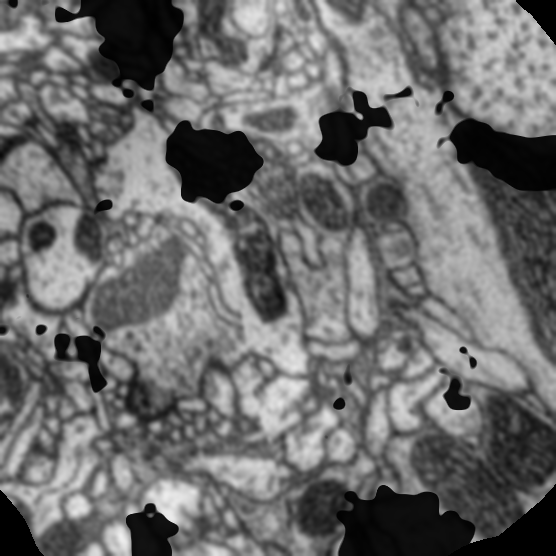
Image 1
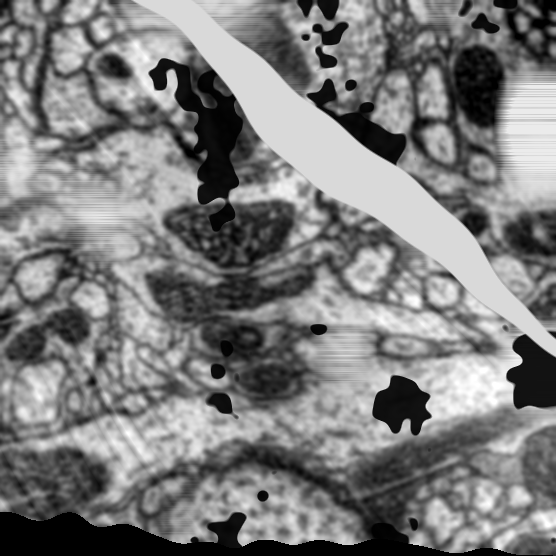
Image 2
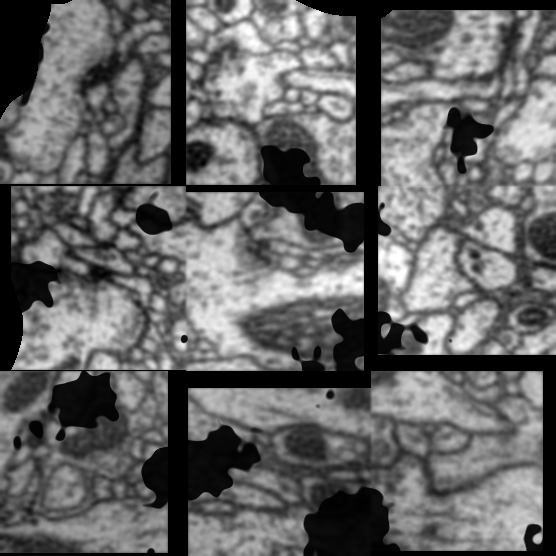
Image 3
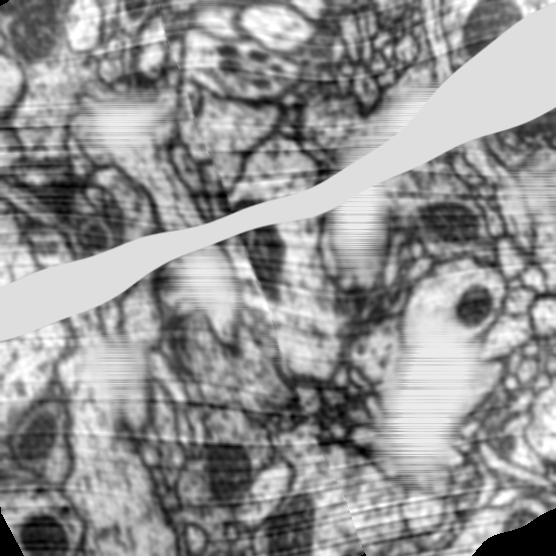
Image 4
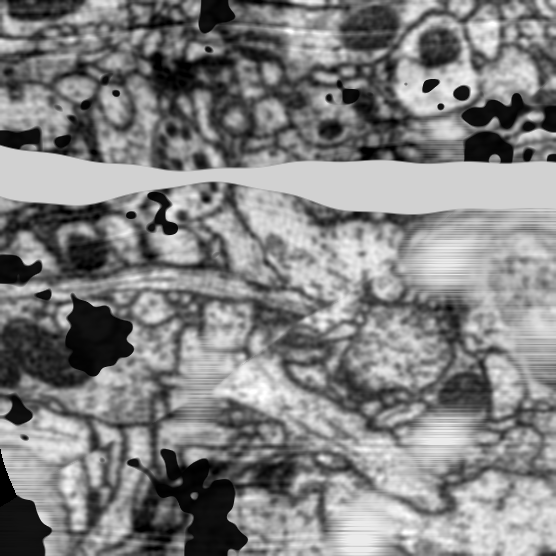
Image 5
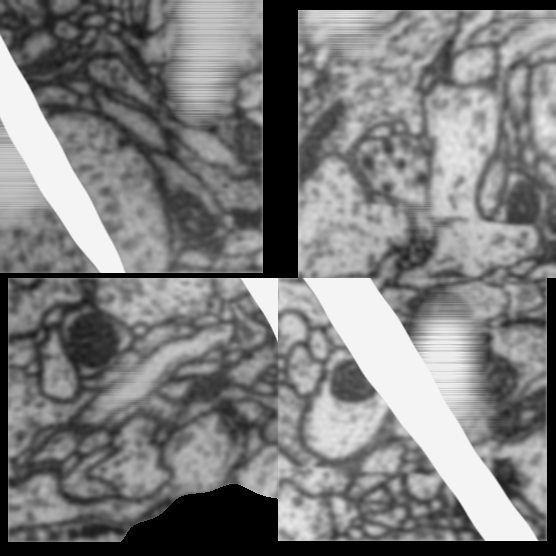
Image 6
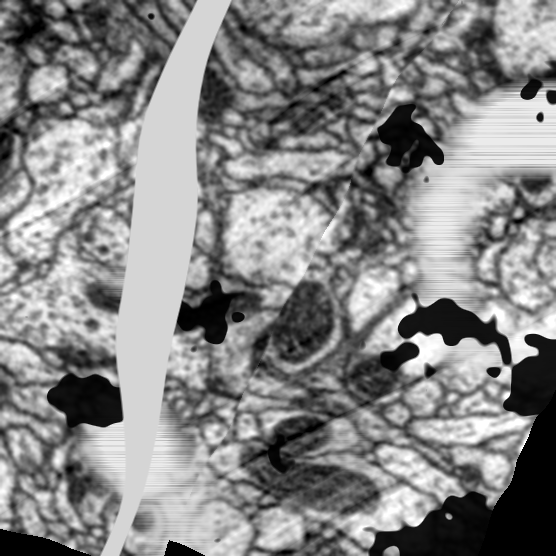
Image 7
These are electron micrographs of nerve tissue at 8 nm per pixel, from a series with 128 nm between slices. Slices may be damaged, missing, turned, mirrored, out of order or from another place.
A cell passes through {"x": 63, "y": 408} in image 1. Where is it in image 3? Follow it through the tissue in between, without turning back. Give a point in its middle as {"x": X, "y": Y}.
{"x": 388, "y": 59}

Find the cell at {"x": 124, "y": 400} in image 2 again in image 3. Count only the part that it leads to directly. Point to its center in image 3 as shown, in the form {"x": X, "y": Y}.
{"x": 206, "y": 507}

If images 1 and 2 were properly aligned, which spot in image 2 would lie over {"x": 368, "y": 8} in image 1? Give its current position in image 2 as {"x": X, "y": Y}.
{"x": 127, "y": 474}

